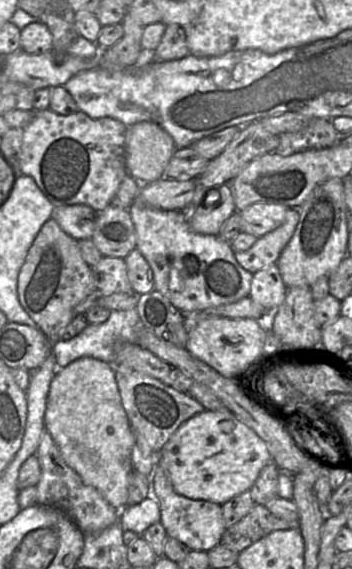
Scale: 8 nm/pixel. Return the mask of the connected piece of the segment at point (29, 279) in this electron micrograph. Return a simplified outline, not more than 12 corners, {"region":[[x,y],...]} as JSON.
{"region":[[51,217],[19,271],[19,302],[51,343],[96,290]]}

